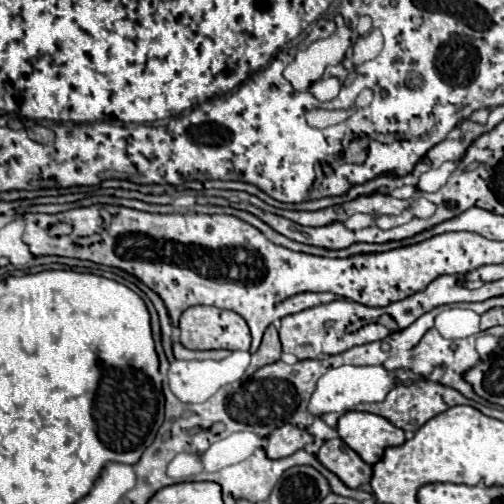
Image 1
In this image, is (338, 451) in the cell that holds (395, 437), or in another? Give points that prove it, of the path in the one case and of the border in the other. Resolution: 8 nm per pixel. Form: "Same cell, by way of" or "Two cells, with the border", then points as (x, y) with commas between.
Two cells, with the border (339, 437), (366, 464), (370, 464), (373, 467)

